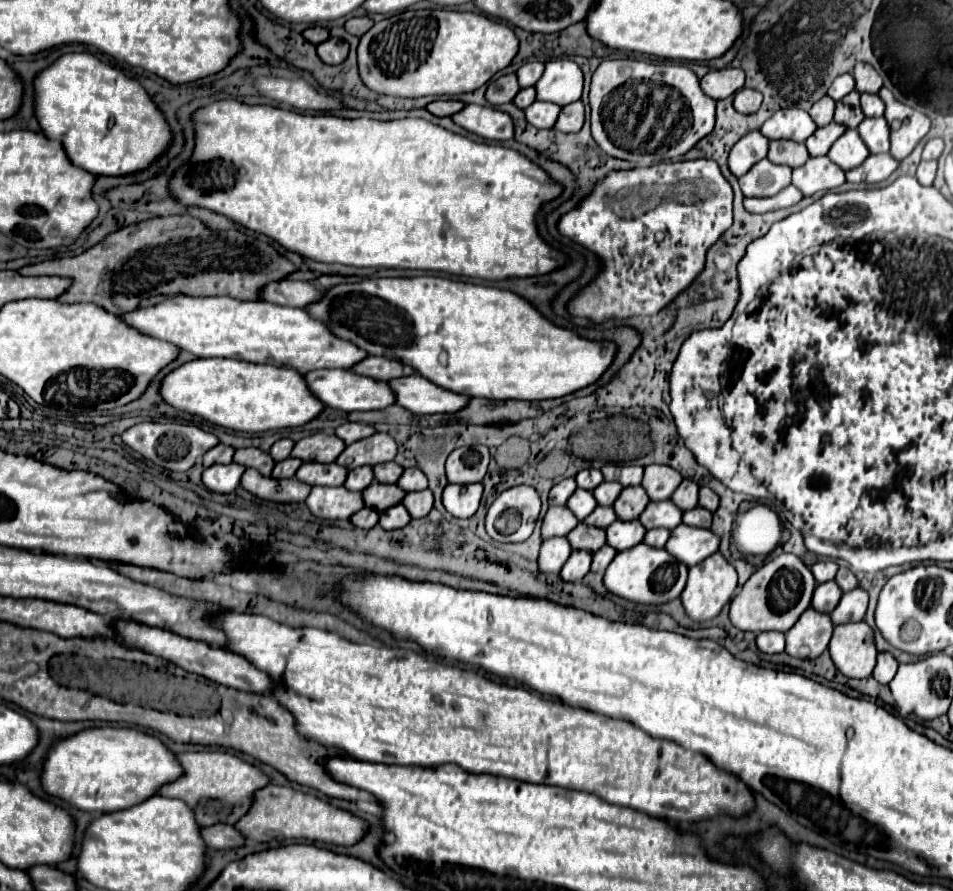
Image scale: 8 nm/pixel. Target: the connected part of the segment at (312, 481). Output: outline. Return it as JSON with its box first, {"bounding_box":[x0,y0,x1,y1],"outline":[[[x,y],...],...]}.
{"bounding_box":[297,462,347,486],"outline":[[[303,462],[297,470],[297,480],[309,484],[309,486],[343,486],[347,478],[347,468],[331,462],[331,464],[319,464],[319,462]]]}

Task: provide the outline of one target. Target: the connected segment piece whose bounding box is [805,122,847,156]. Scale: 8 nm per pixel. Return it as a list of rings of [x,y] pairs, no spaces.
[[[831,122],[823,128],[817,128],[805,142],[807,150],[811,156],[825,156],[829,152],[829,148],[833,146],[833,142],[847,130],[847,126]]]

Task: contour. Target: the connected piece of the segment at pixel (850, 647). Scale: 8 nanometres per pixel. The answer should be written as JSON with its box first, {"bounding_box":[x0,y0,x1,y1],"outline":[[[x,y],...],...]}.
{"bounding_box":[829,620,877,678],"outline":[[[865,620],[835,626],[833,638],[829,642],[829,652],[837,670],[847,678],[871,676],[877,660],[871,626]]]}

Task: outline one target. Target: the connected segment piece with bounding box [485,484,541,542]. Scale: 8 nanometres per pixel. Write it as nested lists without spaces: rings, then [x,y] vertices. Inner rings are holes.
[[[513,486],[505,492],[501,492],[497,496],[497,500],[491,504],[491,508],[487,510],[487,532],[493,540],[497,542],[523,542],[531,536],[533,528],[535,528],[535,522],[539,518],[539,512],[541,512],[541,498],[537,494],[537,490],[533,486]],[[507,508],[515,508],[521,512],[521,526],[517,532],[509,534],[509,536],[503,536],[495,530],[495,518],[507,510]]]

